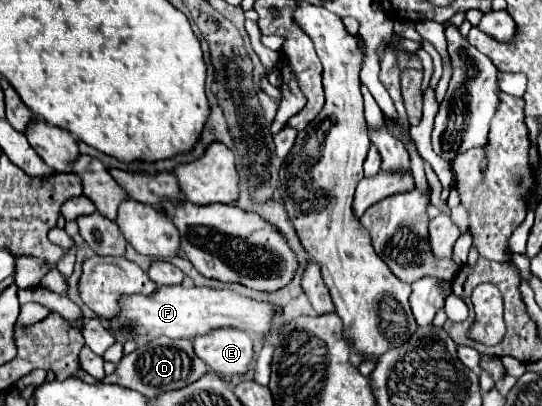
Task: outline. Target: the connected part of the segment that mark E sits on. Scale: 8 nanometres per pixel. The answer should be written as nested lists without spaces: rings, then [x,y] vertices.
[[[216,329],[192,343],[196,355],[220,377],[246,375],[254,361],[254,341],[238,329]]]

